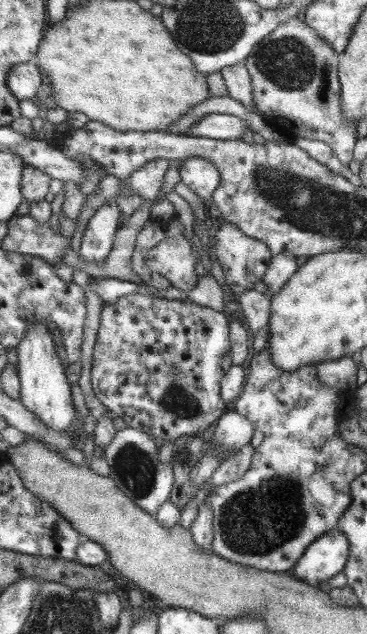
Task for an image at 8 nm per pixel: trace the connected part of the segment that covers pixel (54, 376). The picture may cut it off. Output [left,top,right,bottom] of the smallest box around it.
[16,324,74,432]

